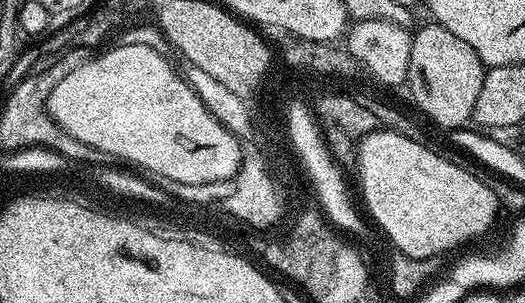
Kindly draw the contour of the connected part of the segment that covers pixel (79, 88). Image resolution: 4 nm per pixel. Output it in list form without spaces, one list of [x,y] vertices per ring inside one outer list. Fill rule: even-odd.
[[[124,43],[101,55],[93,54],[55,86],[46,108],[54,122],[71,137],[94,149],[112,153],[118,161],[125,159],[128,163],[137,163],[144,171],[162,173],[162,177],[170,177],[170,181],[206,185],[237,178],[241,140],[211,115],[183,74],[144,43]]]

